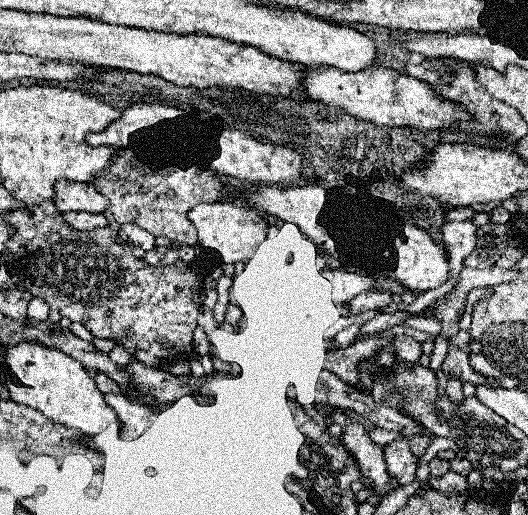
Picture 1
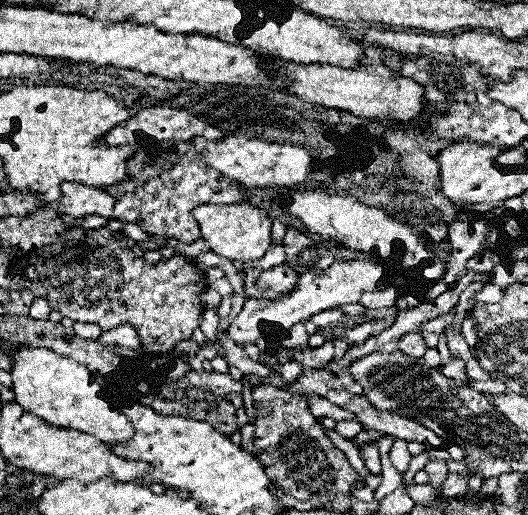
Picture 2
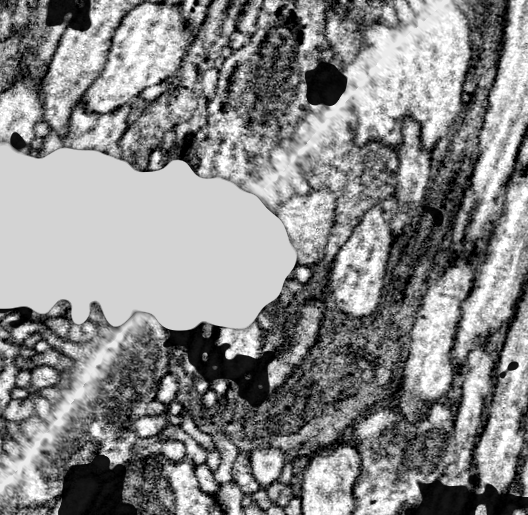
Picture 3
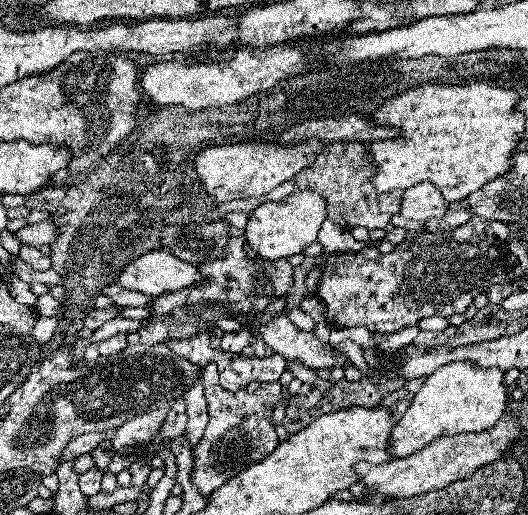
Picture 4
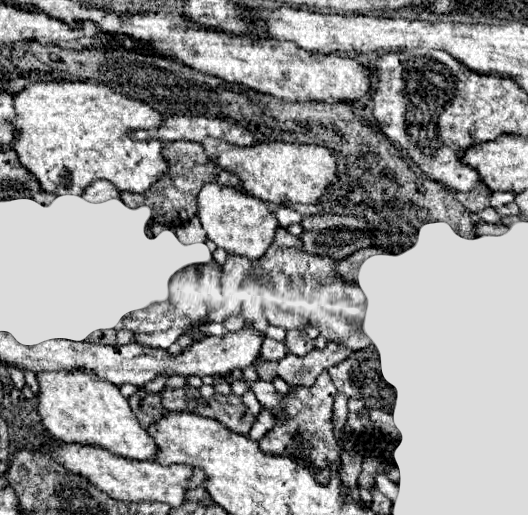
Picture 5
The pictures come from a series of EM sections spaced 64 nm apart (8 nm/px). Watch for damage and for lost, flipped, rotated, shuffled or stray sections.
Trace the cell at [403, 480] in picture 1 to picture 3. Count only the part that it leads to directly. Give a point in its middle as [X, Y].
[41, 377]

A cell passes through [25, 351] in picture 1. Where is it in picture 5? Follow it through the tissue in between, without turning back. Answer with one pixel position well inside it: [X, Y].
[78, 409]

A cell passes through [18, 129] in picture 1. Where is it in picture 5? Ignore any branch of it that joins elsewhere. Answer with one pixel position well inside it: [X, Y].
[71, 133]

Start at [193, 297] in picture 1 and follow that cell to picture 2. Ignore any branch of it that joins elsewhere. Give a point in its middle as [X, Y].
[91, 276]

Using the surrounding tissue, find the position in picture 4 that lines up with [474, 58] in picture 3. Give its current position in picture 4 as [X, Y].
[479, 79]

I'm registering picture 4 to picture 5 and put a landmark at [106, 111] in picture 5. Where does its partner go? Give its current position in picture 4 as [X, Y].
[413, 112]

